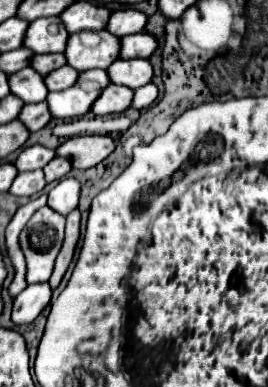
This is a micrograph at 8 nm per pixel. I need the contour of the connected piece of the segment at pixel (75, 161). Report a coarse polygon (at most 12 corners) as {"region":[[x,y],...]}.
{"region":[[106,135],[72,137],[58,149],[72,169],[98,165],[114,151]]}

